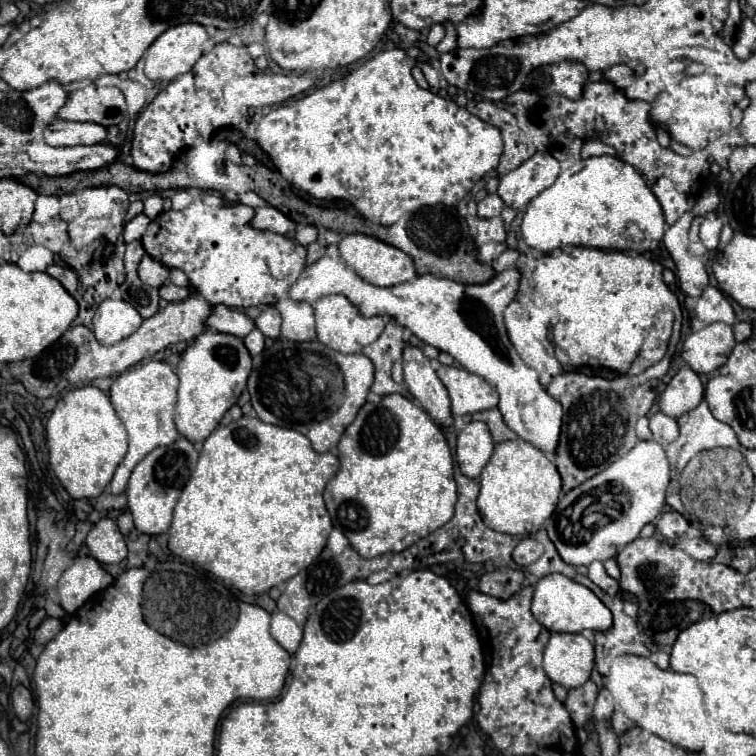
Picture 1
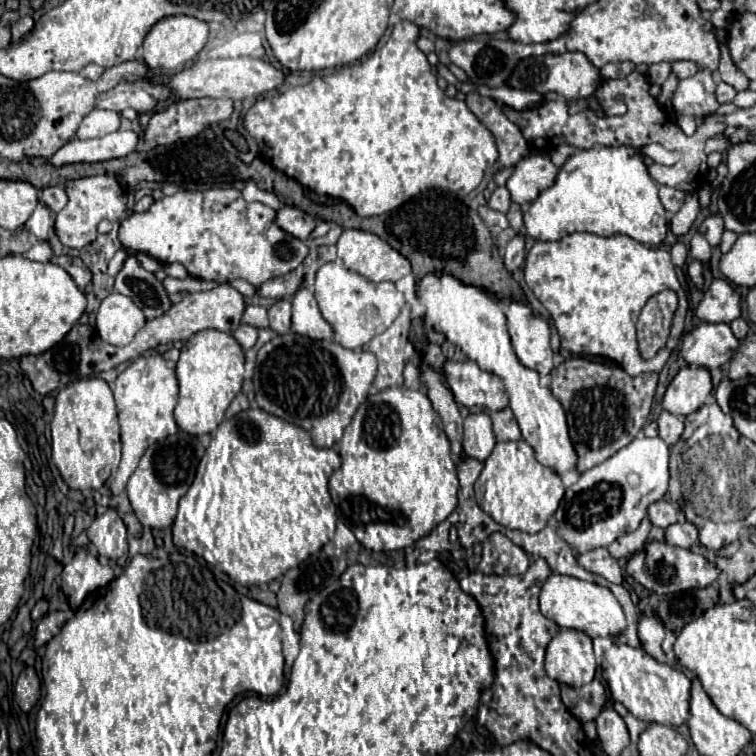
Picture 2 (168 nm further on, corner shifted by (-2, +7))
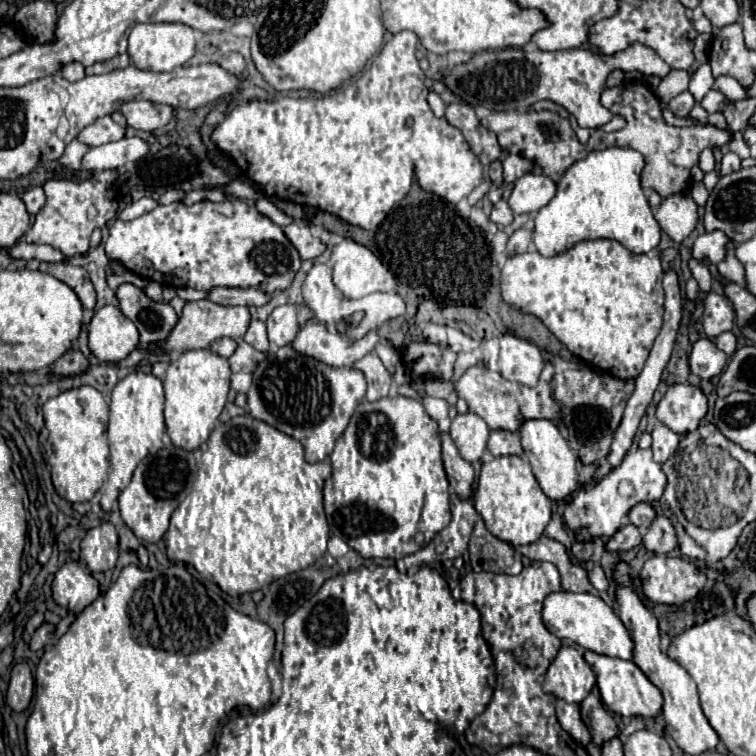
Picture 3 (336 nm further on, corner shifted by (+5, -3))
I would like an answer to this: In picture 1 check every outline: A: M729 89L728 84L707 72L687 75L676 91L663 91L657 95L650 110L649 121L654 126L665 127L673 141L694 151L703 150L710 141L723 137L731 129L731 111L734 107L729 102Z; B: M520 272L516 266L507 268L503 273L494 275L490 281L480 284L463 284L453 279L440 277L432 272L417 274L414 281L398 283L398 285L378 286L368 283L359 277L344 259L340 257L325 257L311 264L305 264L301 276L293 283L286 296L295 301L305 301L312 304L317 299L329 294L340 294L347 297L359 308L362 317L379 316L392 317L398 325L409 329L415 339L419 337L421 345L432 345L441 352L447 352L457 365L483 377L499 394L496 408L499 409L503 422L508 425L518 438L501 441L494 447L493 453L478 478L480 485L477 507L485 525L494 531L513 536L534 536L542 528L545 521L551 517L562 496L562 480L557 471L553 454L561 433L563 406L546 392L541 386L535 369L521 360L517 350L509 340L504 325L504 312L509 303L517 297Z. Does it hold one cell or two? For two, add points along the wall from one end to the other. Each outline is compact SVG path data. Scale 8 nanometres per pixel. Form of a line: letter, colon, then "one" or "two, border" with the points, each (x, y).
A: one
B: two, border (518, 438), (531, 442), (544, 452), (552, 455)

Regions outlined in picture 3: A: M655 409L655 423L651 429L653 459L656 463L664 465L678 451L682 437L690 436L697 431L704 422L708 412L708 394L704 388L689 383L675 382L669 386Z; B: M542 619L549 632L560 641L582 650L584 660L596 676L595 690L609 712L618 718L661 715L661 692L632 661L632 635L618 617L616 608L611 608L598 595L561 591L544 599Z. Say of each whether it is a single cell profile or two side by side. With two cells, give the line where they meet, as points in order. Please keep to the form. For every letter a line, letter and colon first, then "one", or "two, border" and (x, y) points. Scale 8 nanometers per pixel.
A: two, border (656, 420), (667, 425), (682, 436)
B: two, border (582, 651), (588, 649), (604, 655), (631, 660)

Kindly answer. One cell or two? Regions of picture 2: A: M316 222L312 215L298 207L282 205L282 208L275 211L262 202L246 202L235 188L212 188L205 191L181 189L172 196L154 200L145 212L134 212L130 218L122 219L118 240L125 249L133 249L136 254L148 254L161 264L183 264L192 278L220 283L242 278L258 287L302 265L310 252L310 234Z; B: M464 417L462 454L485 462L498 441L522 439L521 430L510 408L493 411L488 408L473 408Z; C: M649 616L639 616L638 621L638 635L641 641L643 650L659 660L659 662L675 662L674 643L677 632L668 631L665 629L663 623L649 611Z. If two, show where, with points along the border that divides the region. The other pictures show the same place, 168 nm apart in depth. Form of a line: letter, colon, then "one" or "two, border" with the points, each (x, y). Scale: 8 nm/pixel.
A: two, border (276, 211), (274, 222), (279, 227), (298, 239), (308, 242)
B: two, border (478, 413), (483, 411), (491, 420), (493, 436), (497, 441)
C: two, border (667, 630), (661, 643), (661, 649), (669, 661)

